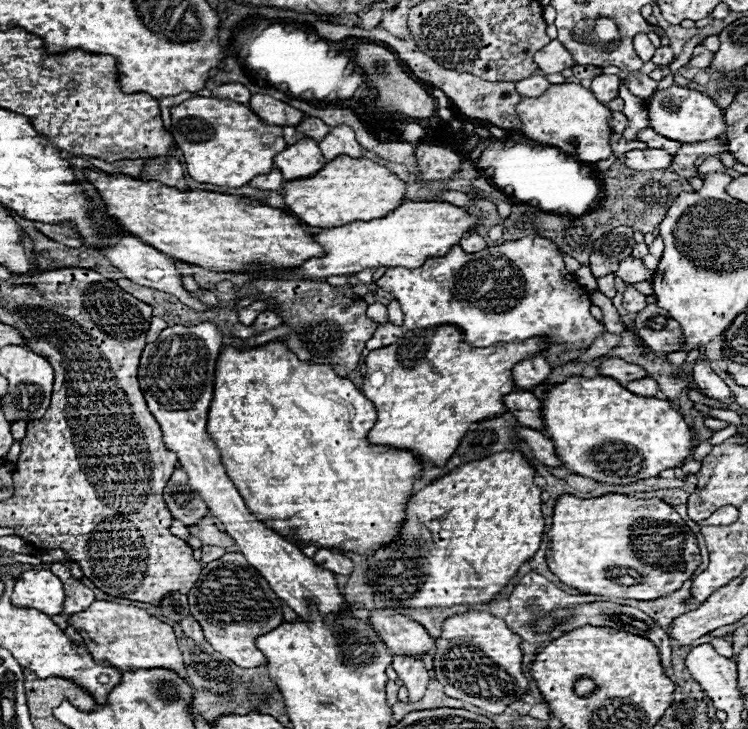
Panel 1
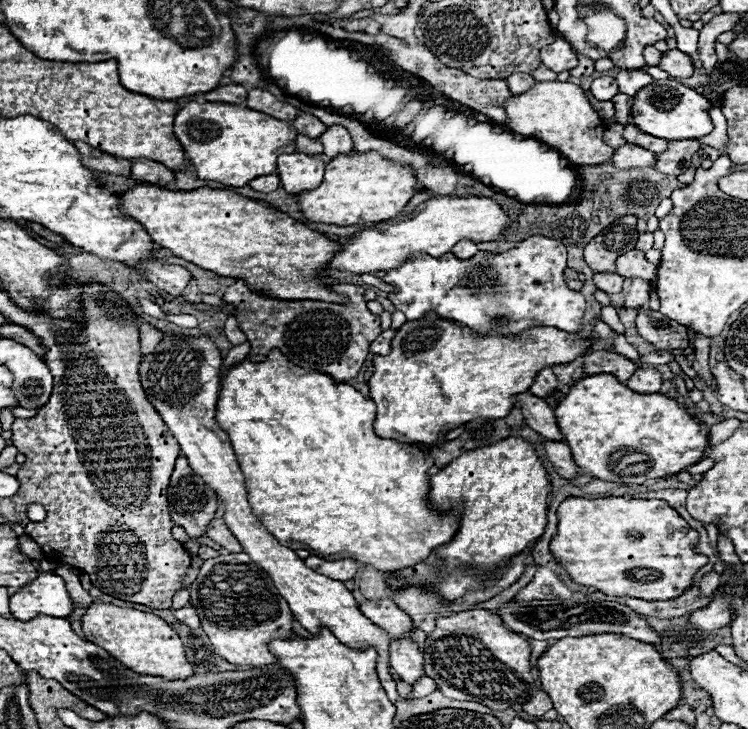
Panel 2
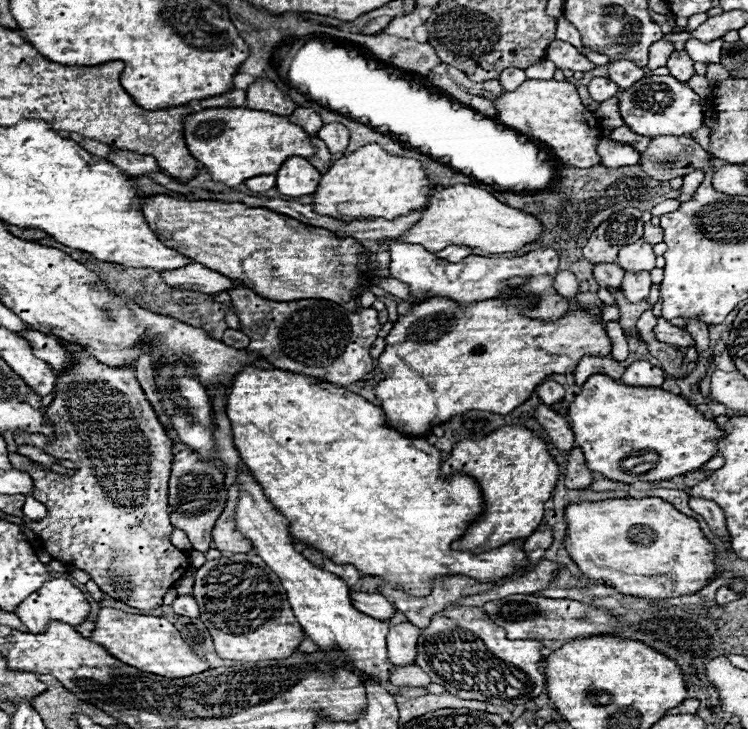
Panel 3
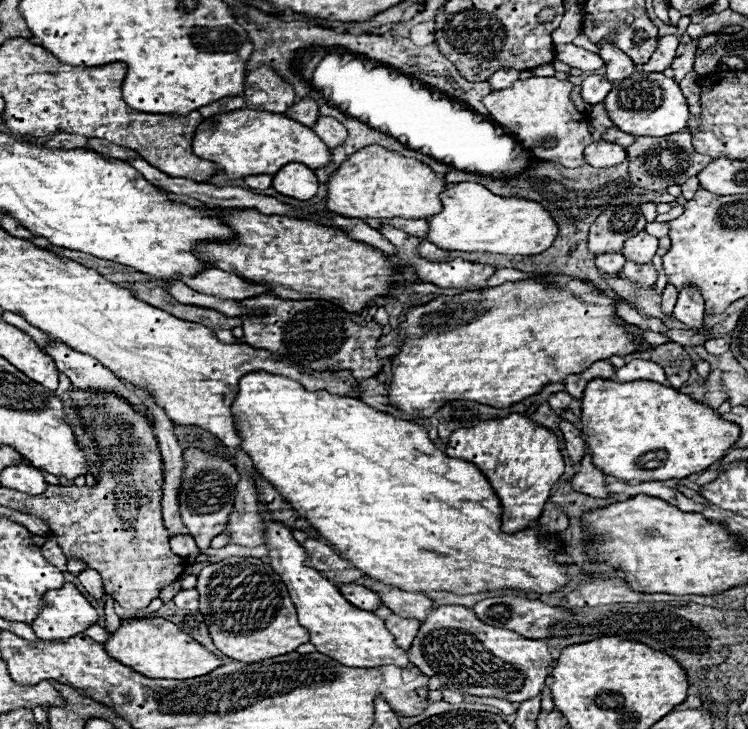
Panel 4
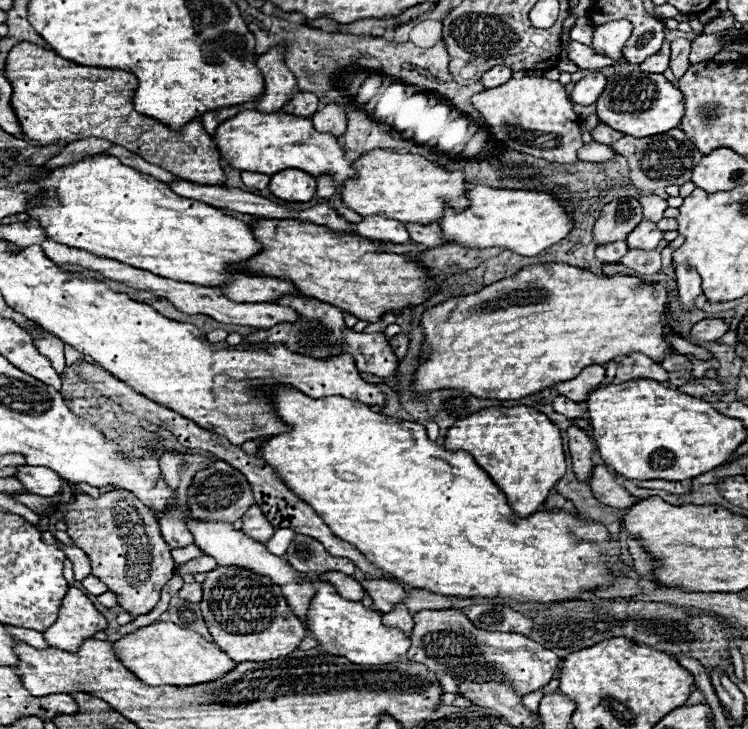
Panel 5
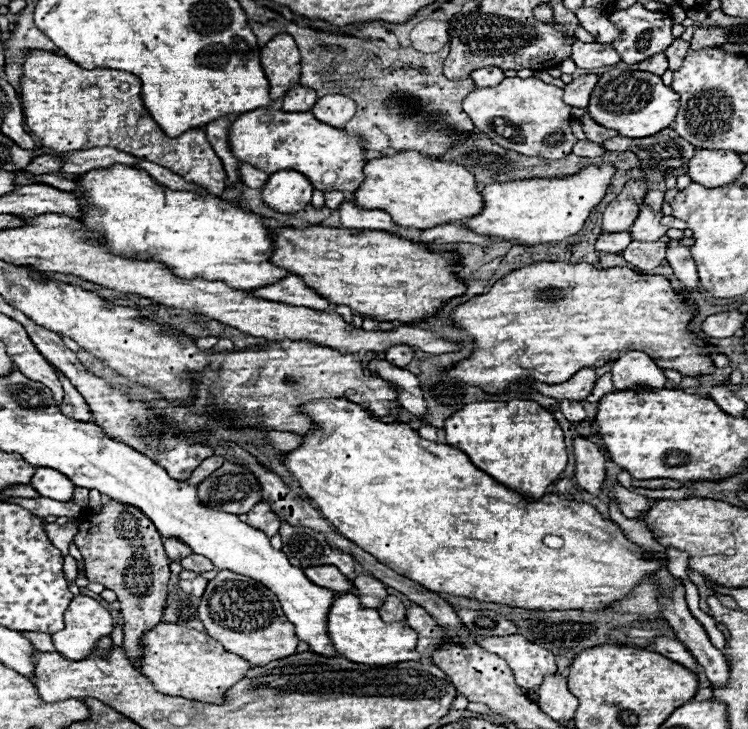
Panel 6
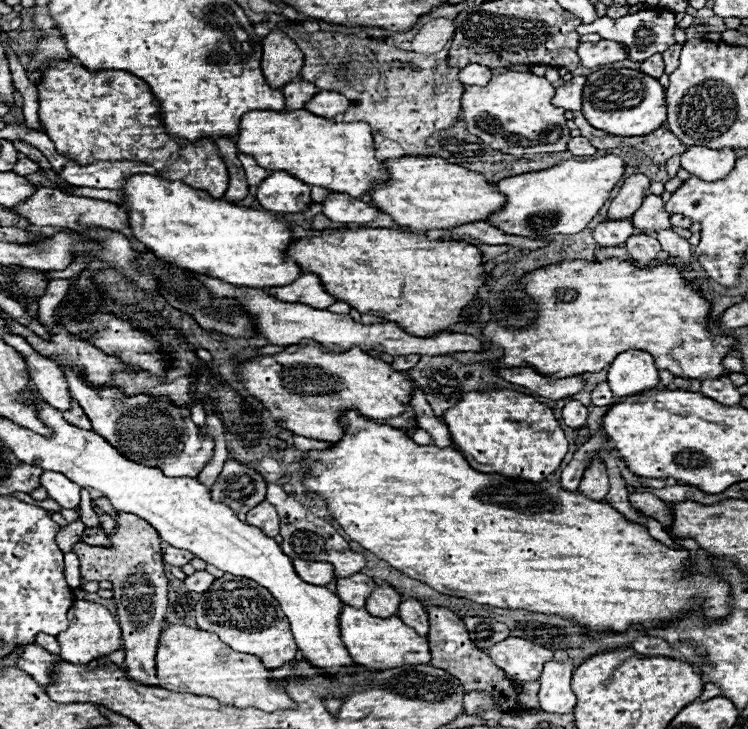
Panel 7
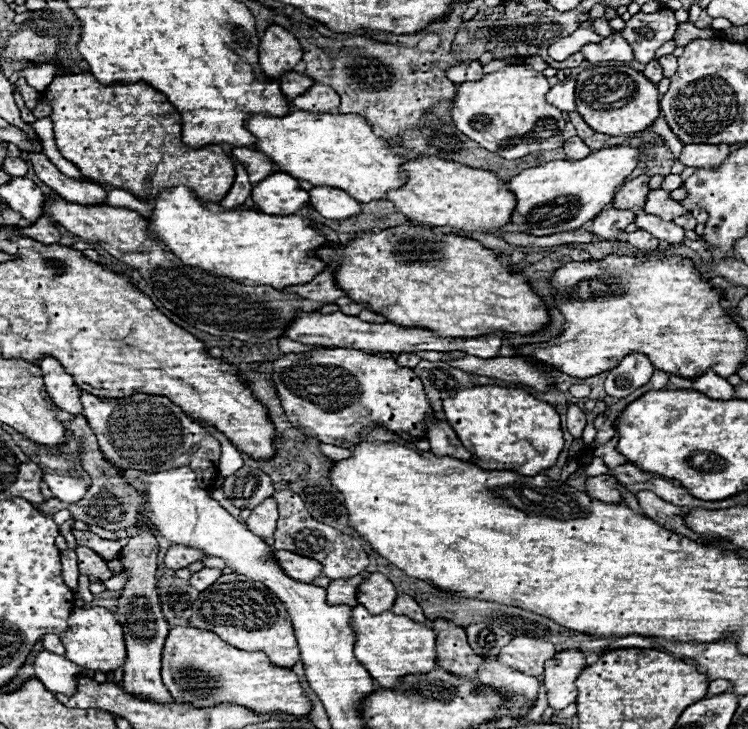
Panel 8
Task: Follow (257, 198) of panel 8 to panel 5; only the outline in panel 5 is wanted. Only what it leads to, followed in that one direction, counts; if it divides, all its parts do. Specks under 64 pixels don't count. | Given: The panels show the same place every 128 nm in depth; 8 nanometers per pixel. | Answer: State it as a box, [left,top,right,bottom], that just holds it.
[268,170,316,202]

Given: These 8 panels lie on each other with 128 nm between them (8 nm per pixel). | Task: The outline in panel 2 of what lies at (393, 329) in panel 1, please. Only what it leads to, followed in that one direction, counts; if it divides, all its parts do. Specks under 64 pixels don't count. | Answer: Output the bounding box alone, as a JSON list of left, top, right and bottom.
[370,330,396,356]

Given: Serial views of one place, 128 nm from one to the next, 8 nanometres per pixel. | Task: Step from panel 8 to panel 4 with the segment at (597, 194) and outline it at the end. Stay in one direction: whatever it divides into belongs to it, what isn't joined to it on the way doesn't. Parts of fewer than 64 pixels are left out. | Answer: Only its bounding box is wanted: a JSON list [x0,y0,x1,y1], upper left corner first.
[426,182,558,256]

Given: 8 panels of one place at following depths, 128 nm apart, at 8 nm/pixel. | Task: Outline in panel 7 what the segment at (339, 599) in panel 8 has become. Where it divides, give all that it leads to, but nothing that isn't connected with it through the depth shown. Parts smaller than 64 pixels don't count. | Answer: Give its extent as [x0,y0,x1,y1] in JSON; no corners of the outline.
[336,574,376,608]

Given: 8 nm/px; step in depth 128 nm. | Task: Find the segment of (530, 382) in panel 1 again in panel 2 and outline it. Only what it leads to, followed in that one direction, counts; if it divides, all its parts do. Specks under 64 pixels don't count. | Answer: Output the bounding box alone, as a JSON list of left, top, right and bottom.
[530,368,558,398]

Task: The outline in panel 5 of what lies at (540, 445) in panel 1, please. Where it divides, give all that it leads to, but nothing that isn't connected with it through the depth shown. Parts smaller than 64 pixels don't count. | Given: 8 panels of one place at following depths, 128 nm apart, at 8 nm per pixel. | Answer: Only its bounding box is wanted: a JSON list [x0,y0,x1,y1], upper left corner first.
[588,464,640,510]

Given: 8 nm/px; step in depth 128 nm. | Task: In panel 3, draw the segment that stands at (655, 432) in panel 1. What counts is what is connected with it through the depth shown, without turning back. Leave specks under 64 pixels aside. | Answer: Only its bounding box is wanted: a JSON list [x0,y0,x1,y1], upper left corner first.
[568,374,726,484]

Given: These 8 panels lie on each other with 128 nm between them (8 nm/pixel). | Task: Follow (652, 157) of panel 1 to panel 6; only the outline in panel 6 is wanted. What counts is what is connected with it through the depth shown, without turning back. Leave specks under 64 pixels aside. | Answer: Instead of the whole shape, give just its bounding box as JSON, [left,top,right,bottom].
[572,140,604,158]

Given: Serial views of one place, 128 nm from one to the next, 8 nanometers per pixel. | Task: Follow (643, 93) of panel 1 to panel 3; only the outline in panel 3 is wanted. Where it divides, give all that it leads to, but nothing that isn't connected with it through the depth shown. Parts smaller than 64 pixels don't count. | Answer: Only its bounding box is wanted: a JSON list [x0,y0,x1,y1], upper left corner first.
[608,60,644,90]

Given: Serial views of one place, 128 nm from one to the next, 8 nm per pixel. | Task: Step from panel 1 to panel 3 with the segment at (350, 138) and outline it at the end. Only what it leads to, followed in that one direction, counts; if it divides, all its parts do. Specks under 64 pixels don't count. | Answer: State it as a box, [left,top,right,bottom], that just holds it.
[316,122,350,154]

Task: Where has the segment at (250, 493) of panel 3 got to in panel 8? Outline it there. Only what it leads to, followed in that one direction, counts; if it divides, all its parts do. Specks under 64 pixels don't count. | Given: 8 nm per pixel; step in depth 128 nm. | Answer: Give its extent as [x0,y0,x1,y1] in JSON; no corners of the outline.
[352,606,436,690]

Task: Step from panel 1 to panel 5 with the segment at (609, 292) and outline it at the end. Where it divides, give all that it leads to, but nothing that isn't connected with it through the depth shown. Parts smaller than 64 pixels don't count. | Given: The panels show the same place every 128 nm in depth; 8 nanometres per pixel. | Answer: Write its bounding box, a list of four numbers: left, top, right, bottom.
[596,240,628,264]

